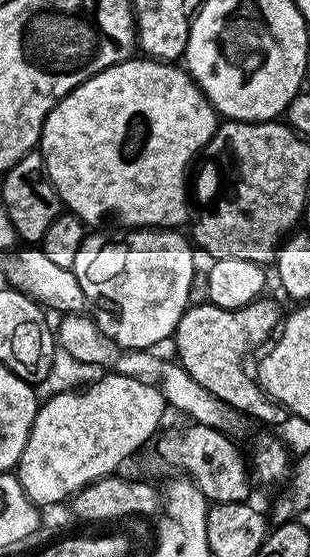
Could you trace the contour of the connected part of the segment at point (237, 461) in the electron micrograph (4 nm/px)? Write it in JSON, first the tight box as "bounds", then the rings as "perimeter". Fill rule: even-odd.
{"bounds":[155,425,252,503],"perimeter":[[[189,425],[189,430],[176,430],[173,434],[161,433],[155,439],[156,454],[164,466],[173,466],[173,471],[183,472],[196,483],[205,498],[213,503],[249,501],[252,486],[248,483],[250,466],[240,455],[240,450],[231,442],[229,435],[214,427]]]}

